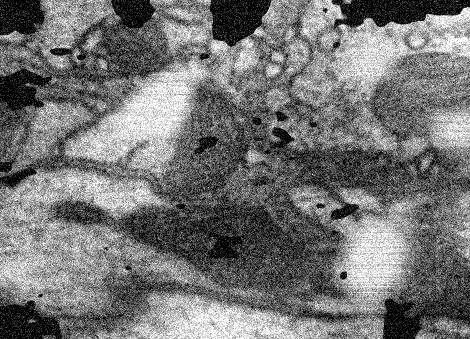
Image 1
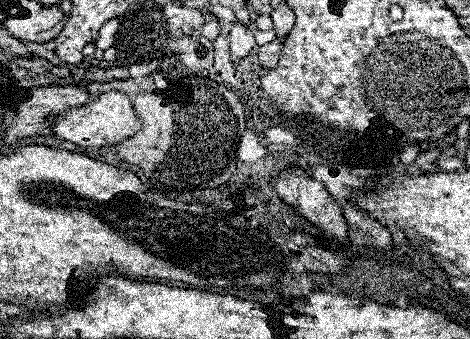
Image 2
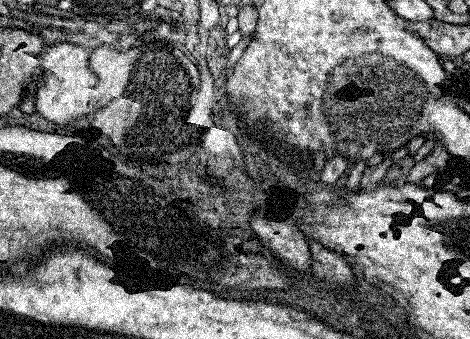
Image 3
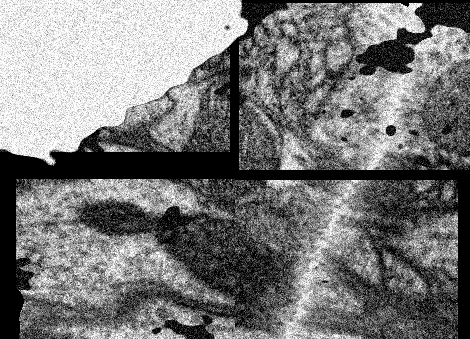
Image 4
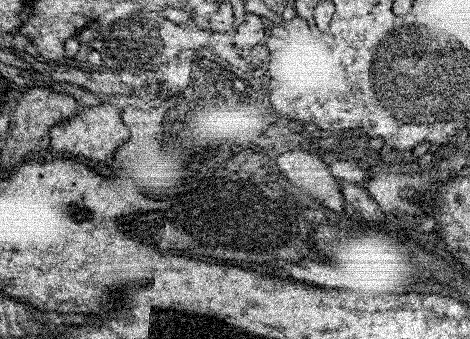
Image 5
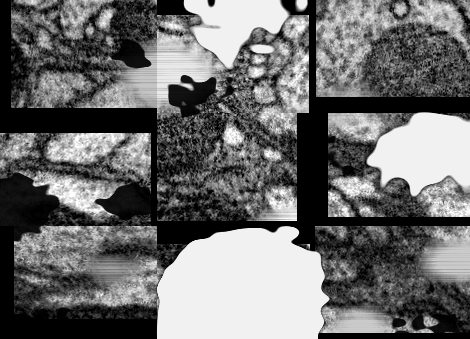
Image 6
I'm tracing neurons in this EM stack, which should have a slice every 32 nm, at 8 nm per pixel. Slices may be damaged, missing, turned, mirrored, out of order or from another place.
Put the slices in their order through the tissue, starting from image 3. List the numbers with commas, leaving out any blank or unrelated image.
3, 4, 2, 6, 1, 5

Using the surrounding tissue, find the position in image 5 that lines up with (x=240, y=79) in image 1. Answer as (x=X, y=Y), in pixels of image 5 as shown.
(x=243, y=49)

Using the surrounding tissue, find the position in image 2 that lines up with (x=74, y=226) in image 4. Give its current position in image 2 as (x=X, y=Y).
(x=8, y=201)

